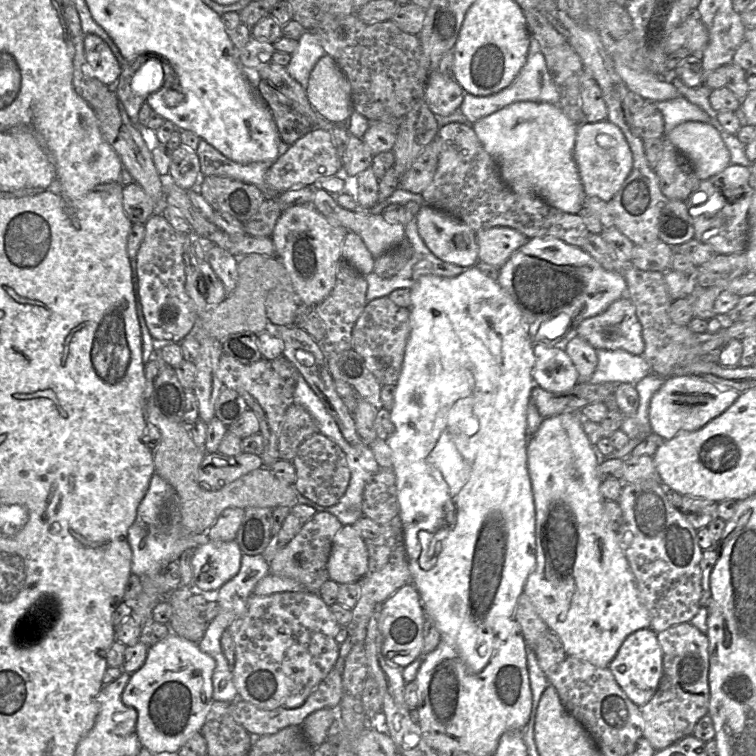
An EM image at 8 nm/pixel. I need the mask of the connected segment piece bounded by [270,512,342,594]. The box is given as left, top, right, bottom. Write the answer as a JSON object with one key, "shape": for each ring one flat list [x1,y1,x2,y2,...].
{"shape":[[317,512,302,525,298,534,280,550,270,562,270,574,292,579,311,593,318,593,321,586,329,580,327,563,332,549,333,539,342,528,342,524,332,514]]}

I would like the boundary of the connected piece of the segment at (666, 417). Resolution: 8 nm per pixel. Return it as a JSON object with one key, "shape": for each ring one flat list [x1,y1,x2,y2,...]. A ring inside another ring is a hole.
{"shape":[[698,376,667,377,649,404,652,432,670,440,681,431,696,431,721,414,737,397,739,391,717,385]]}

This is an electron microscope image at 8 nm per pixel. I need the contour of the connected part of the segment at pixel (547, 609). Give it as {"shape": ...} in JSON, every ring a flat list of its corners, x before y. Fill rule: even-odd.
{"shape":[[578,412,546,417,543,419,536,433,528,440,527,471,535,506,536,566,528,576,523,591,529,596,537,613,546,623,548,629,558,636,567,656,586,660,596,667,608,668,628,635,637,630,650,627,651,615,639,596,636,578,620,547,618,534,609,527,609,522,604,511,604,498,600,493,600,484,602,482,602,479,598,475,600,456,595,446,590,443,585,434,582,423,583,417]]}

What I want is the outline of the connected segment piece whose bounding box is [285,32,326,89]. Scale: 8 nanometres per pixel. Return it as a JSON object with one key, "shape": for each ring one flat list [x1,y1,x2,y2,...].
{"shape":[[304,32,297,49,291,54,286,70,304,89,318,60,326,54,319,39,313,33]]}

